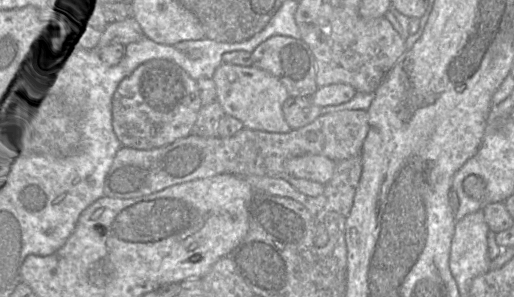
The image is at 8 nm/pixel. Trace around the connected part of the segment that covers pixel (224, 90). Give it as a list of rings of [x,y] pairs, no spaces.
[[[222,63],[215,70],[212,79],[216,87],[216,100],[224,114],[239,119],[245,128],[272,133],[291,130],[282,112],[283,103],[289,98],[289,94],[281,81],[269,72],[253,65],[246,67]]]

